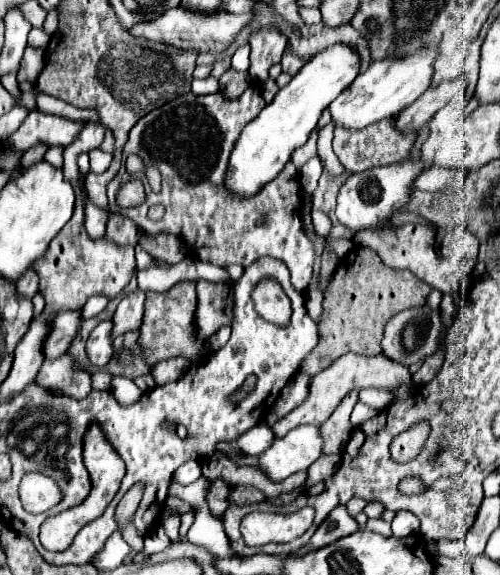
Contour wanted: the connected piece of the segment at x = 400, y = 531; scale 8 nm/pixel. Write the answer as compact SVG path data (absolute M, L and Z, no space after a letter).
M397 511L397 517L391 523L395 537L407 537L419 533L419 519L411 511Z

